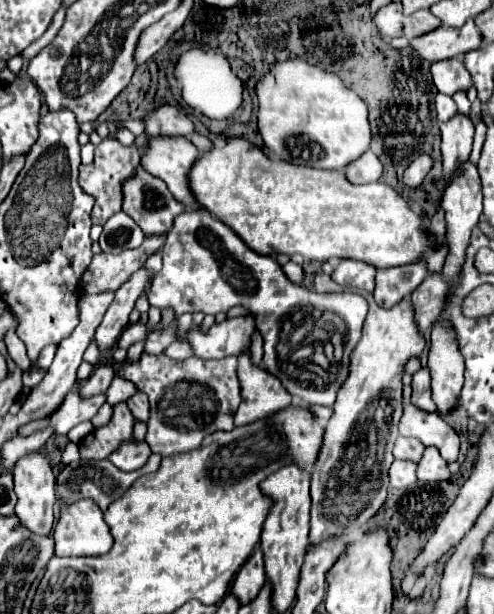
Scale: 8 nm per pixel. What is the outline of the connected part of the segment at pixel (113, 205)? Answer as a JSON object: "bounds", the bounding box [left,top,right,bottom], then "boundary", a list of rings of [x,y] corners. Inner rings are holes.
{"bounds":[78,137,140,225],"boundary":[[[106,137],[96,147],[94,163],[92,165],[80,165],[78,183],[80,183],[80,187],[82,187],[84,193],[88,193],[88,195],[92,195],[96,199],[94,209],[92,209],[92,223],[104,225],[110,215],[114,215],[114,213],[118,213],[122,209],[122,183],[126,179],[134,177],[138,163],[140,163],[140,153],[136,149],[136,145],[124,147],[116,139],[108,139]]]}

